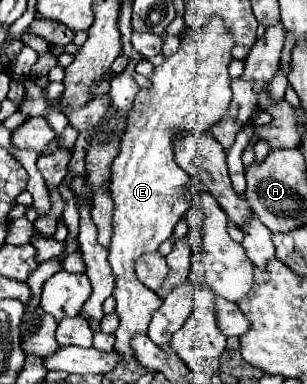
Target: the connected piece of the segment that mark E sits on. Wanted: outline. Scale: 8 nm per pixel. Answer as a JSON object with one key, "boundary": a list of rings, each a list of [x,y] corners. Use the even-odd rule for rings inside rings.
{"boundary":[[[211,17],[203,27],[185,27],[181,33],[177,53],[165,57],[165,61],[149,75],[151,87],[139,89],[129,113],[129,127],[125,127],[123,145],[115,157],[111,171],[111,197],[113,197],[113,241],[109,241],[111,267],[117,287],[113,297],[117,299],[119,327],[115,331],[115,349],[123,355],[127,367],[141,367],[131,353],[131,337],[139,331],[147,331],[153,311],[163,303],[151,289],[147,289],[135,275],[135,259],[157,251],[157,247],[171,237],[173,227],[191,205],[191,195],[185,195],[191,179],[173,161],[173,139],[179,129],[207,131],[211,129],[231,103],[231,77],[227,65],[235,47],[233,35],[225,27],[221,17]]]}

